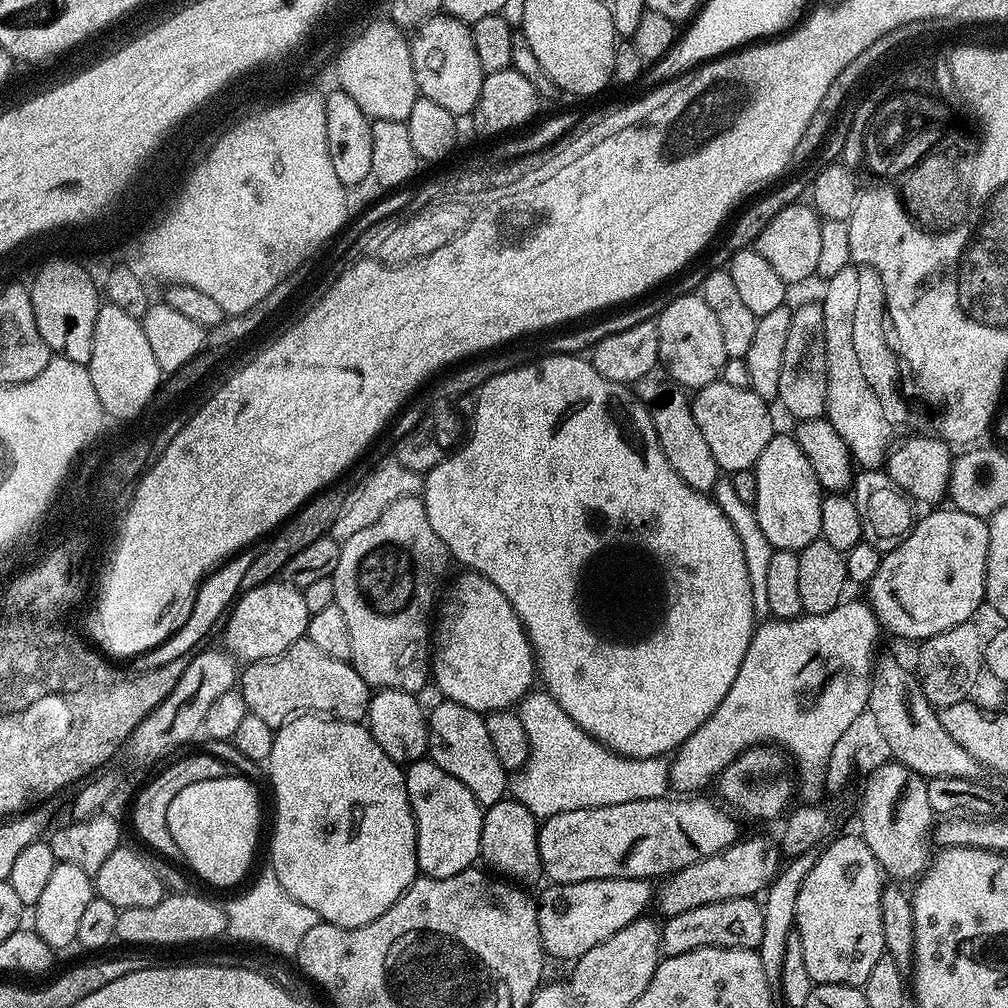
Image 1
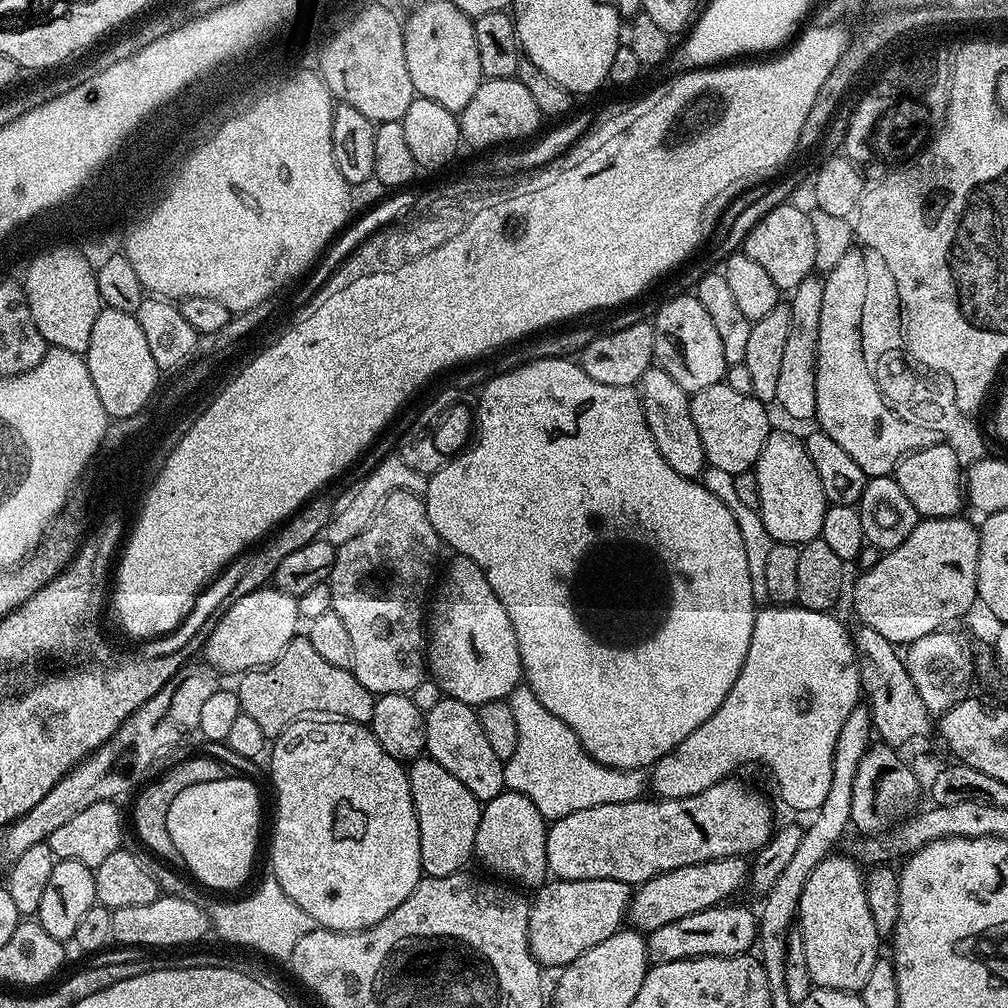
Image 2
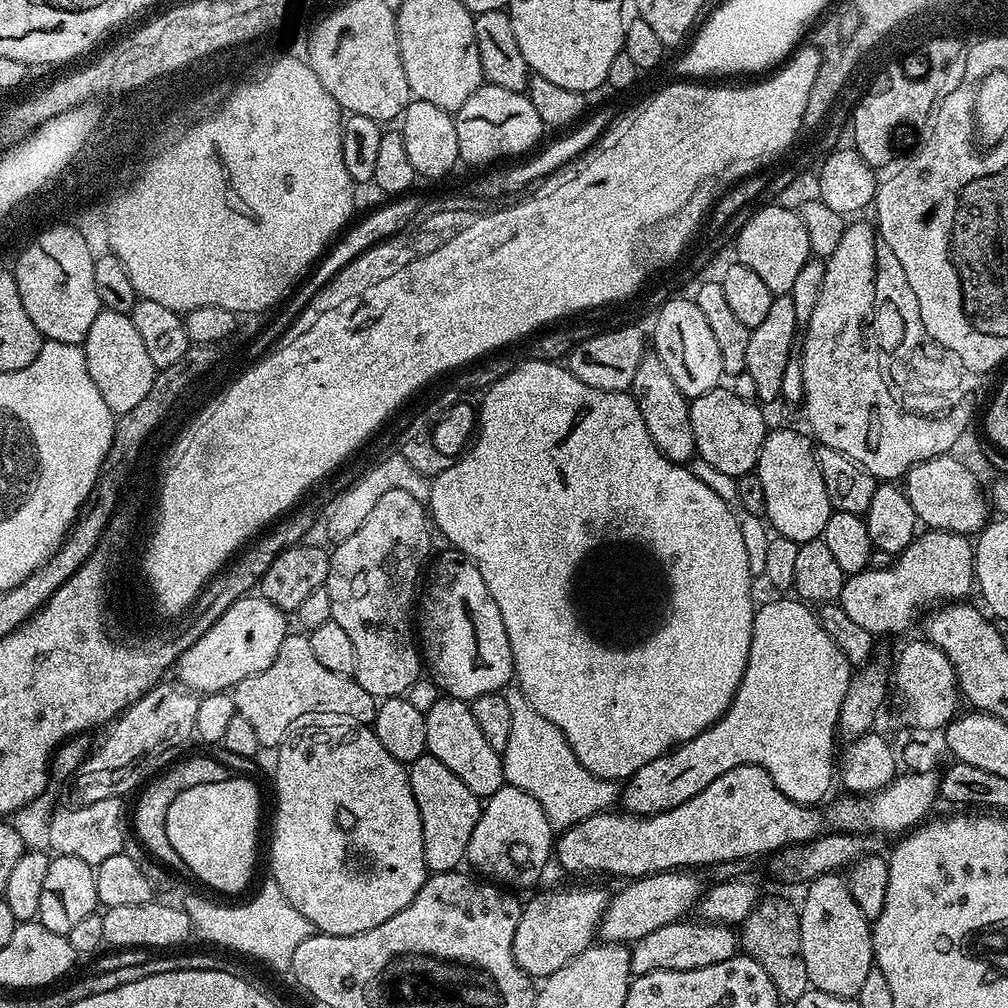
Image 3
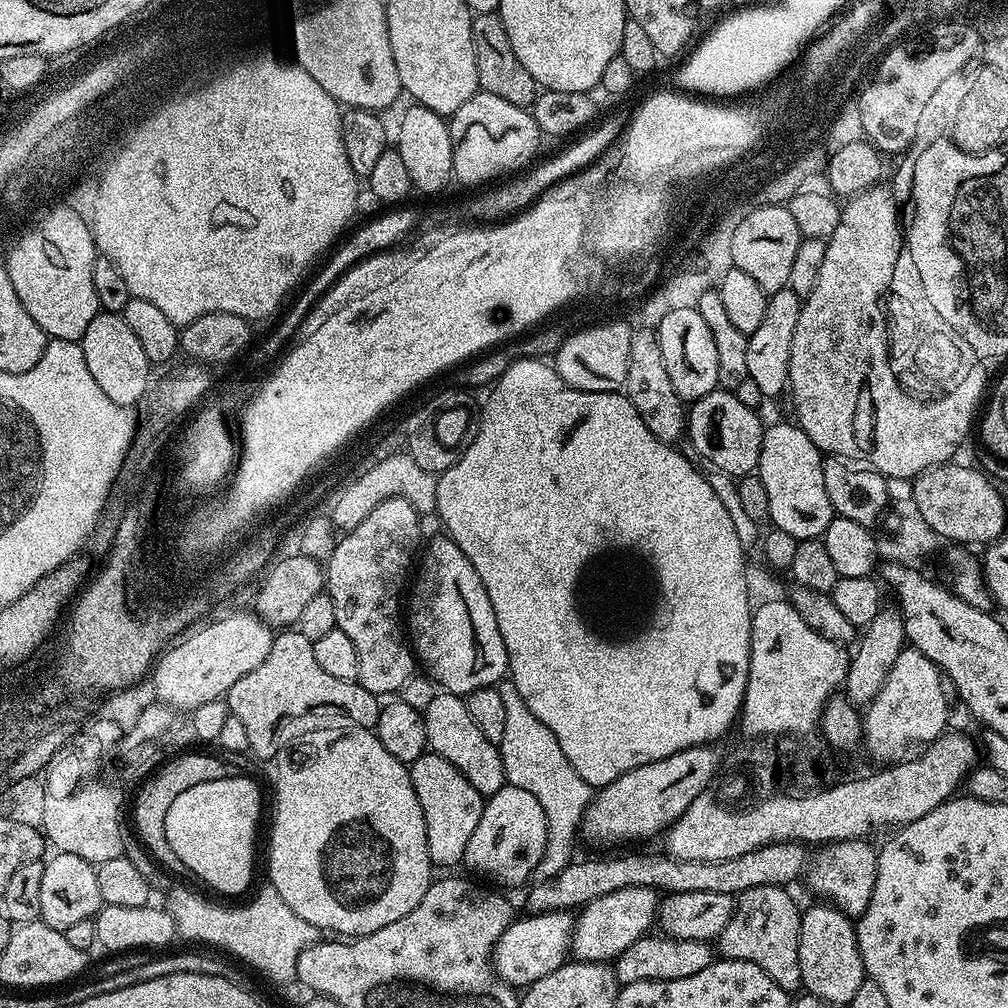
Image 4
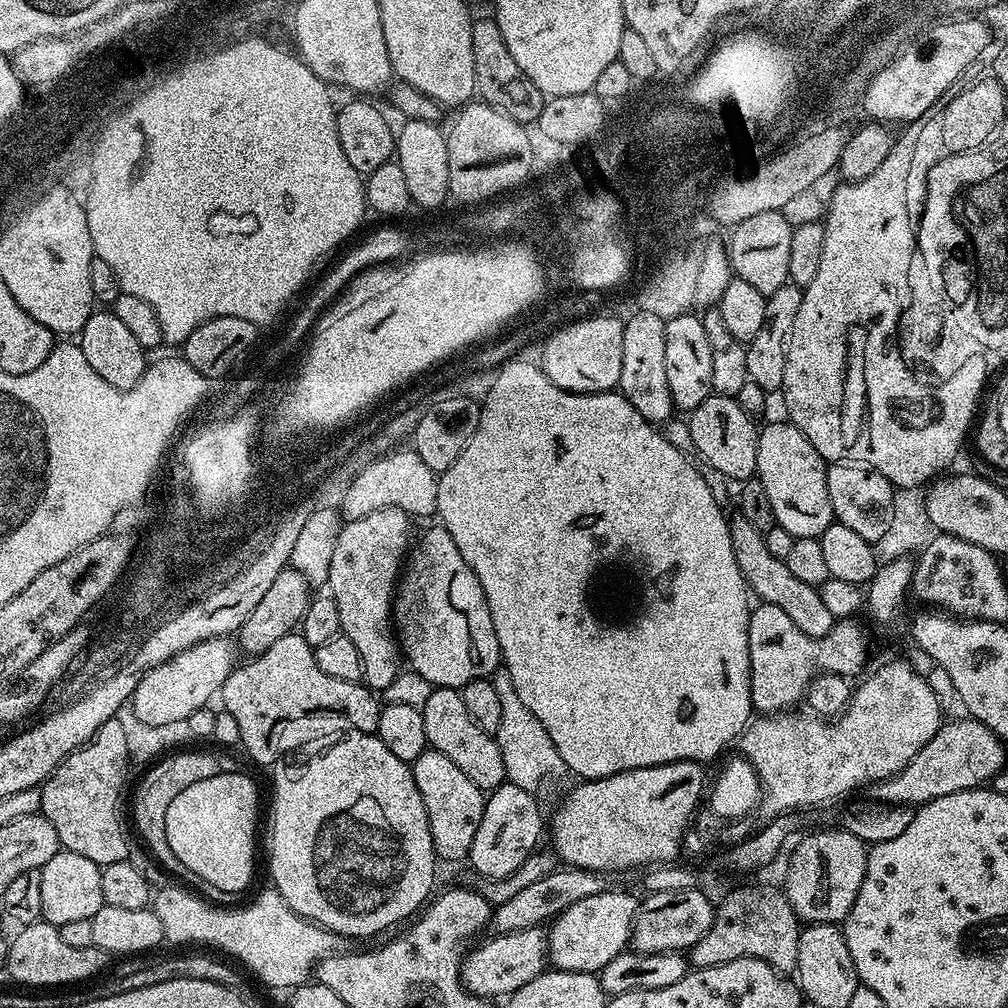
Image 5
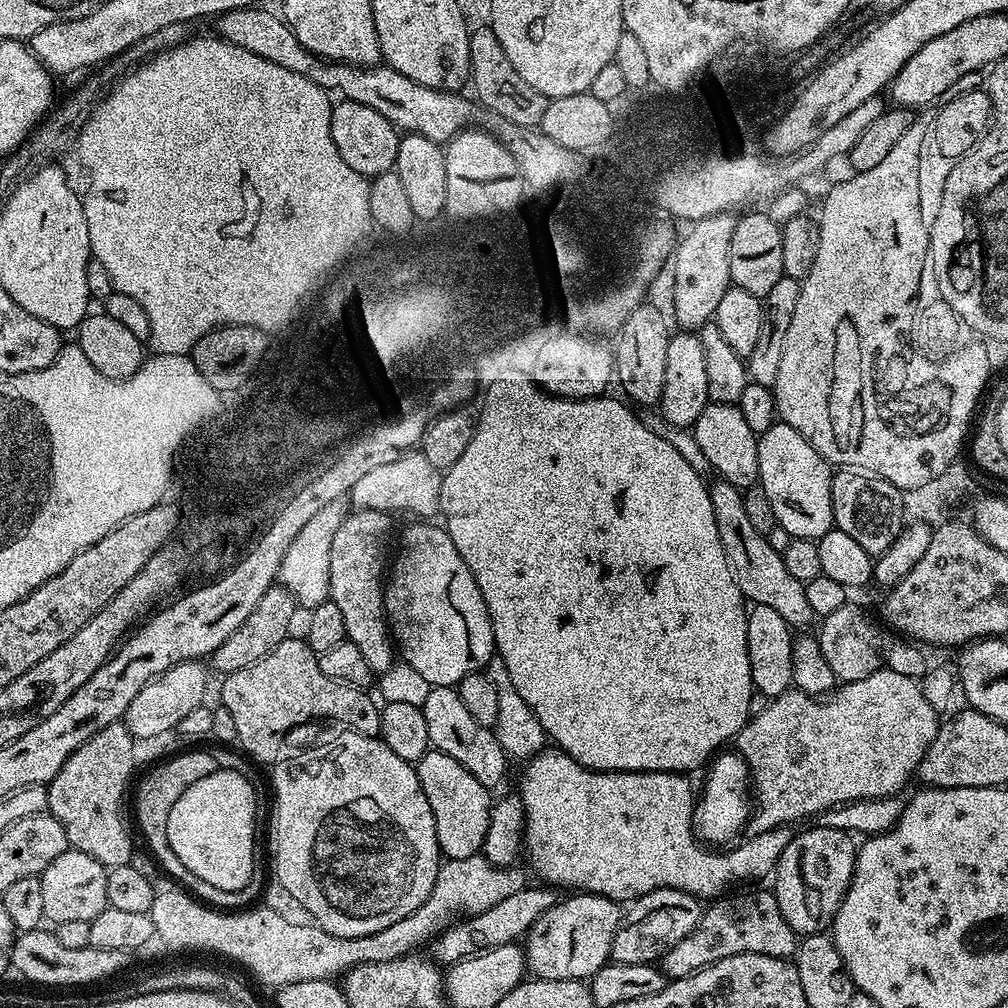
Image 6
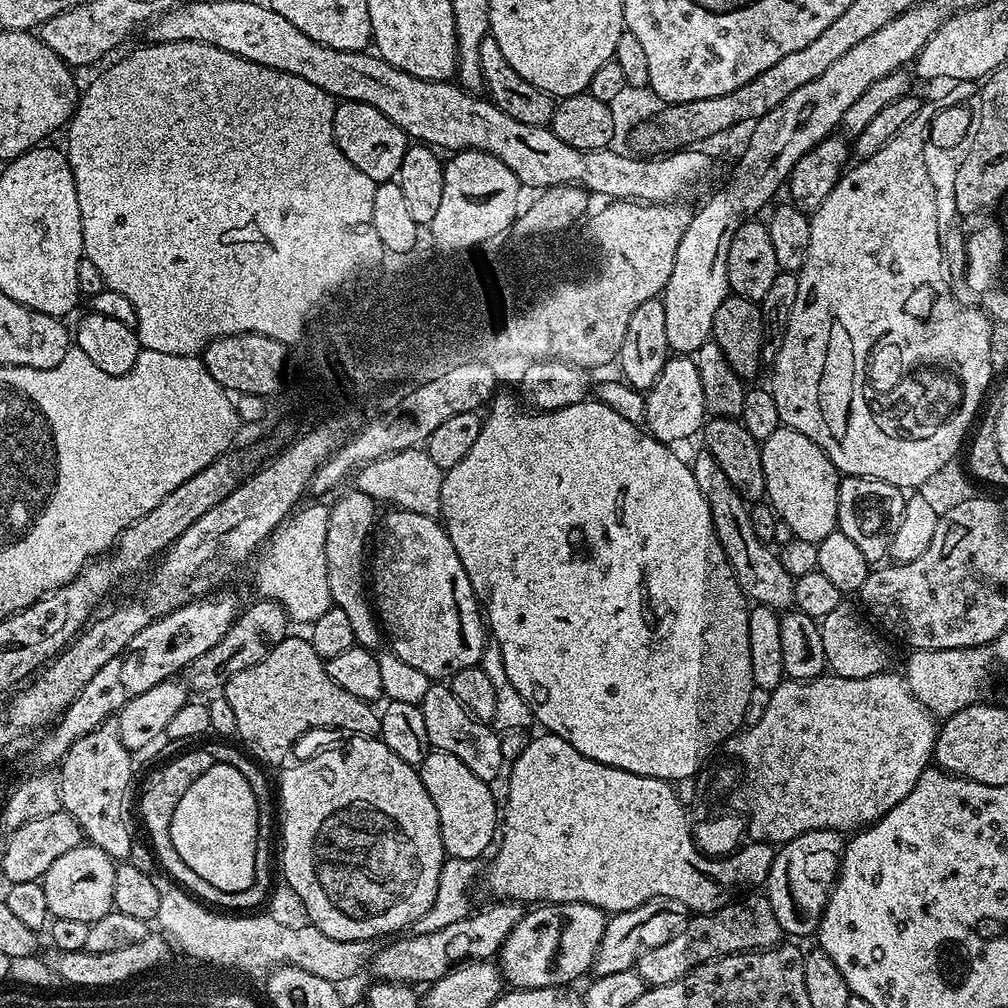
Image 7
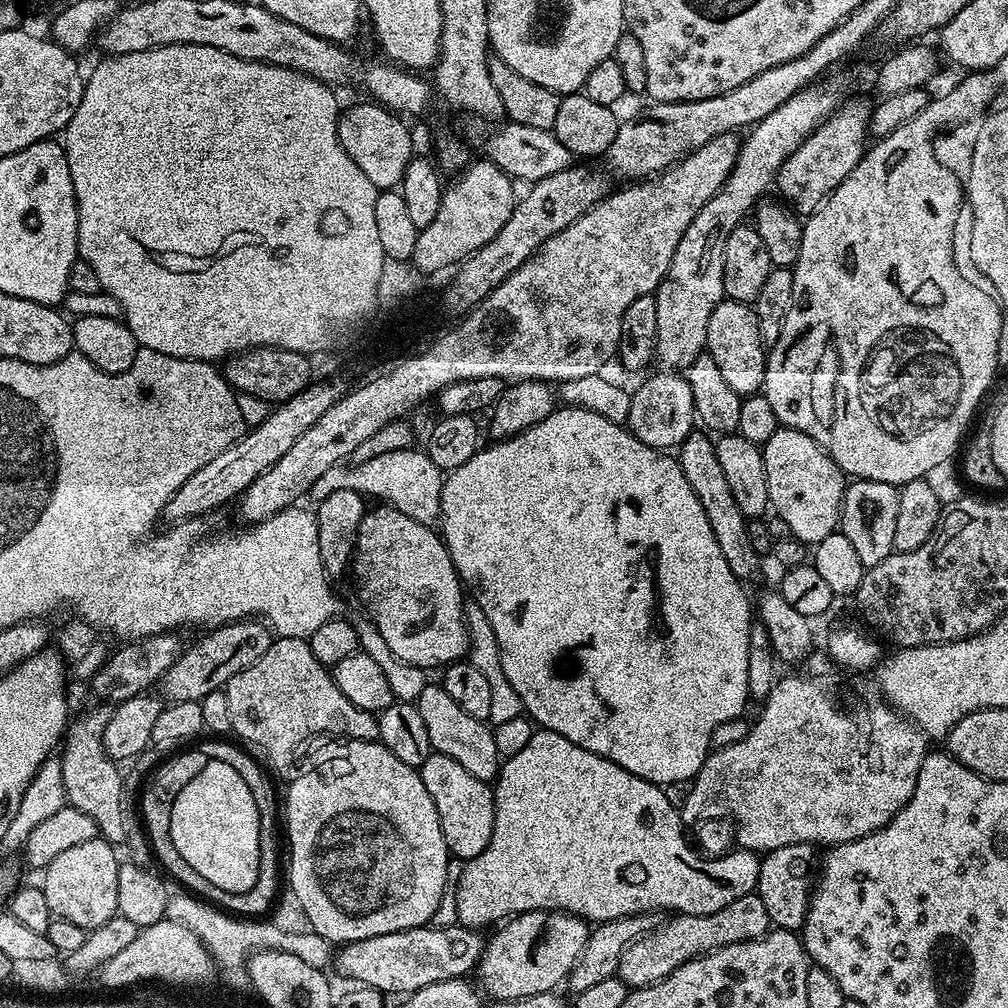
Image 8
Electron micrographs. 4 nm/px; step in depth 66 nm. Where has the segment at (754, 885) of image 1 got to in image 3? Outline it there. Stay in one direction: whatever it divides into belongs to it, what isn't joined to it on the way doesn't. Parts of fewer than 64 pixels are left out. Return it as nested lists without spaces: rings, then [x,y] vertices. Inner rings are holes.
[[[688,870],[654,872],[651,876],[633,879],[617,896],[608,901],[608,908],[600,920],[598,936],[601,941],[610,944],[631,945],[638,938],[658,930],[658,926],[674,924],[685,919],[688,911],[697,907],[702,895],[700,880]]]

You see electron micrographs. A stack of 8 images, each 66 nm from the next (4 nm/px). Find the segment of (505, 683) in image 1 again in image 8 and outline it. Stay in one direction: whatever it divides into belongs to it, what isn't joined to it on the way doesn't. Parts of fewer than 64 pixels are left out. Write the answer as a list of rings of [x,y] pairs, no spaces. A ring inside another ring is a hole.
[[[376,506],[373,512],[372,509],[365,511],[358,526],[350,572],[356,575],[356,592],[368,611],[365,612],[367,619],[372,621],[378,634],[386,638],[386,646],[390,646],[390,650],[394,650],[404,664],[423,670],[439,669],[456,663],[467,653],[466,589],[460,582],[460,575],[456,573],[448,546],[439,531],[391,506]]]

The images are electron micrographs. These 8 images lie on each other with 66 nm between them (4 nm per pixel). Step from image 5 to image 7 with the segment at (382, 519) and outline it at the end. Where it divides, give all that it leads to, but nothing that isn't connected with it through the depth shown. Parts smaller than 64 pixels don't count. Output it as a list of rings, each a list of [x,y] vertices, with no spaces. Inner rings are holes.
[[[351,490],[336,505],[328,508],[328,525],[326,526],[326,582],[330,586],[332,603],[343,610],[354,629],[356,644],[362,648],[379,649],[382,644],[382,628],[378,623],[378,617],[374,611],[374,605],[370,599],[369,589],[366,587],[366,553],[370,548],[370,537],[378,524],[378,512],[376,516],[377,501],[359,490]]]

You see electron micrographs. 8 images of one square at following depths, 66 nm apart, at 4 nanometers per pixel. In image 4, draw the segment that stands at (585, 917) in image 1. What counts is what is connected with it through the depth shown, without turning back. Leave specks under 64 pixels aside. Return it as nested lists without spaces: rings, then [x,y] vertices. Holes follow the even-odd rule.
[[[553,910],[524,914],[524,917],[513,919],[502,938],[498,938],[492,952],[492,967],[501,980],[511,984],[517,990],[527,989],[528,985],[554,974],[570,956],[572,946],[572,925],[574,916],[568,910]]]

